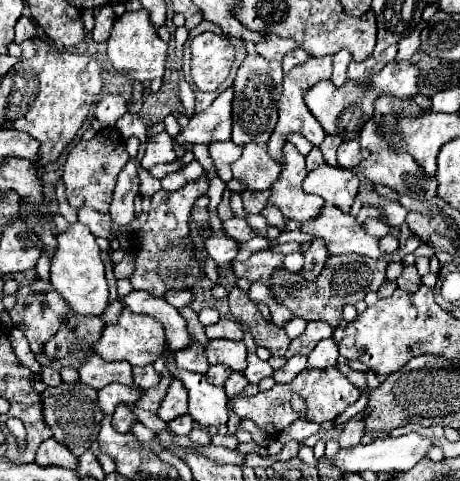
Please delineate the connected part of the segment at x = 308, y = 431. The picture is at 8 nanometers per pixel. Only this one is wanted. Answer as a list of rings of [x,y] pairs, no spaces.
[[[299,418],[297,422],[293,422],[291,426],[287,426],[281,434],[279,434],[279,442],[289,442],[289,440],[295,440],[295,442],[303,442],[305,438],[309,438],[311,434],[315,434],[317,430],[321,430],[321,424],[317,422],[309,422],[305,418]]]

